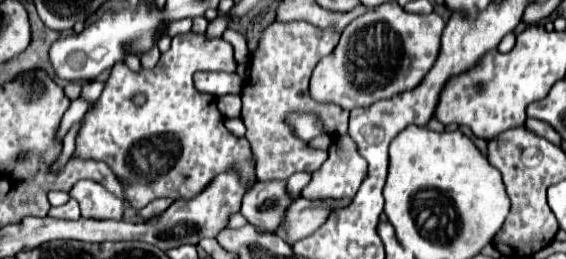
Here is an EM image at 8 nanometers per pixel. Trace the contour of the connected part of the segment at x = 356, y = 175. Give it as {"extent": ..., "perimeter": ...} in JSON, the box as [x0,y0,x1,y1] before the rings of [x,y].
{"extent":[302,135,366,198],"perimeter":[[[348,135],[334,137],[334,143],[328,149],[328,159],[316,173],[312,173],[312,181],[302,189],[302,197],[353,198],[366,179],[366,171],[366,159],[360,157],[356,143]]]}

